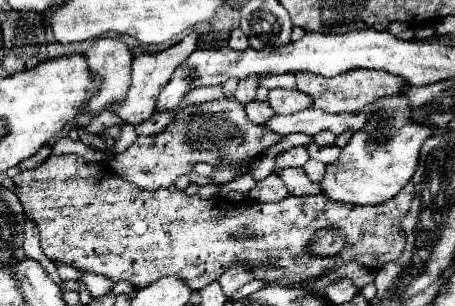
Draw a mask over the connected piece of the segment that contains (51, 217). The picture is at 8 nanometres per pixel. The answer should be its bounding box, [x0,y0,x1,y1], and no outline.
[16,155,414,289]

